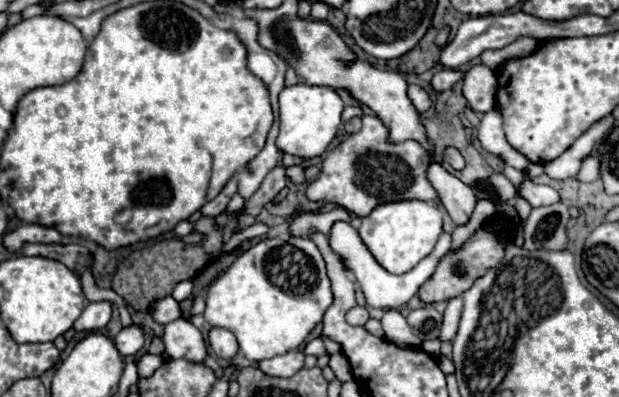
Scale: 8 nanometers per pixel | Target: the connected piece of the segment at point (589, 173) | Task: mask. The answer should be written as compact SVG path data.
M588 156L588 158L586 158L586 166L580 168L580 172L576 174L576 178L582 180L582 182L594 182L594 180L598 180L598 178L600 178L600 164L598 164L598 158Z

